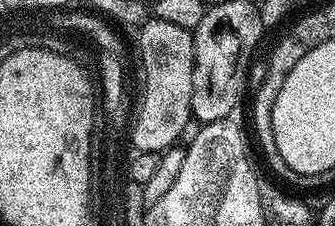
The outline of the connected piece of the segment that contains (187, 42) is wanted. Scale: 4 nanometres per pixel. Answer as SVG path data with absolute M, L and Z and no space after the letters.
M154 18L144 19L141 29L147 72L141 76L143 101L139 117L129 128L129 144L135 152L164 153L179 144L185 122L192 117L193 70L195 69L195 38L190 28L172 26Z

